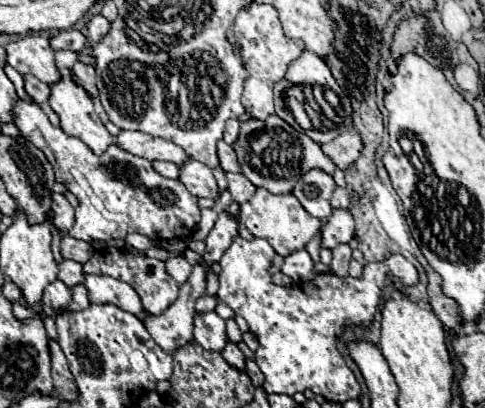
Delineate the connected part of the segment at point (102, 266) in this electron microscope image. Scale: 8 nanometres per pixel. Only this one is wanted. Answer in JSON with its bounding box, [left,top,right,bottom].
[82,247,178,315]

